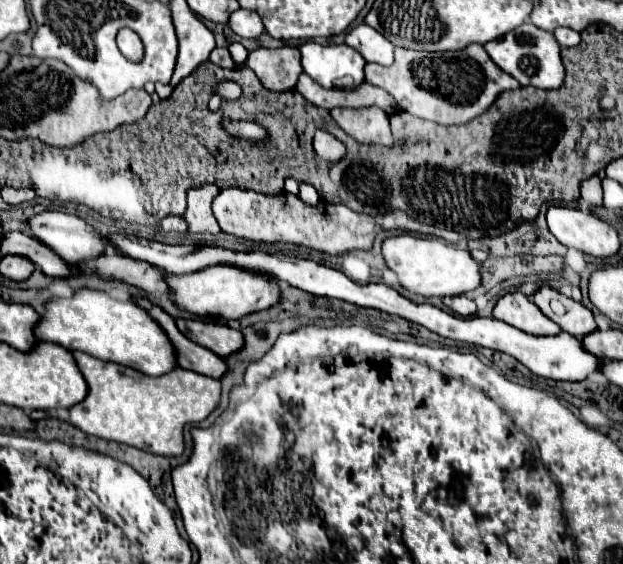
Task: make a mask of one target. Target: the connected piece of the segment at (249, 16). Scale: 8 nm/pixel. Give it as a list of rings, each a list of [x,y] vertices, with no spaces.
[[[249,9],[235,11],[229,19],[229,27],[241,37],[255,37],[255,39],[265,31],[261,17]]]

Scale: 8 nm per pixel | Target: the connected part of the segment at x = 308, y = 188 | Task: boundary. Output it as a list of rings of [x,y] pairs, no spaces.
[[[299,183],[299,197],[309,205],[317,205],[319,203],[319,193],[315,191],[313,185],[307,185],[307,183]]]

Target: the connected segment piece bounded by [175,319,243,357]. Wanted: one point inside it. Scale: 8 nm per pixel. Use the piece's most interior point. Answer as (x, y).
(222, 340)

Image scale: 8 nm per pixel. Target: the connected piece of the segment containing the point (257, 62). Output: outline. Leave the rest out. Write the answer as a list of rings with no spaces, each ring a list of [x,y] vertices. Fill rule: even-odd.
[[[259,47],[249,53],[245,67],[255,71],[259,81],[271,91],[291,91],[303,73],[297,47]],[[281,71],[285,71],[285,75],[281,75]]]

